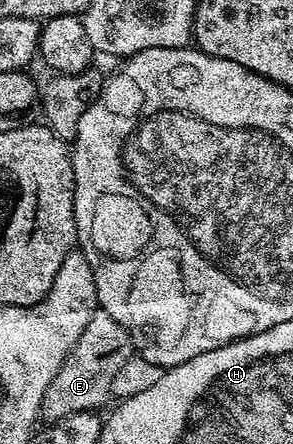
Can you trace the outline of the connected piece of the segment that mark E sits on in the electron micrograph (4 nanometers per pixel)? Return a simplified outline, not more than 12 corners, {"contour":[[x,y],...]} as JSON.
{"contour":[[96,310],[45,389],[48,420],[100,410],[133,355]]}

